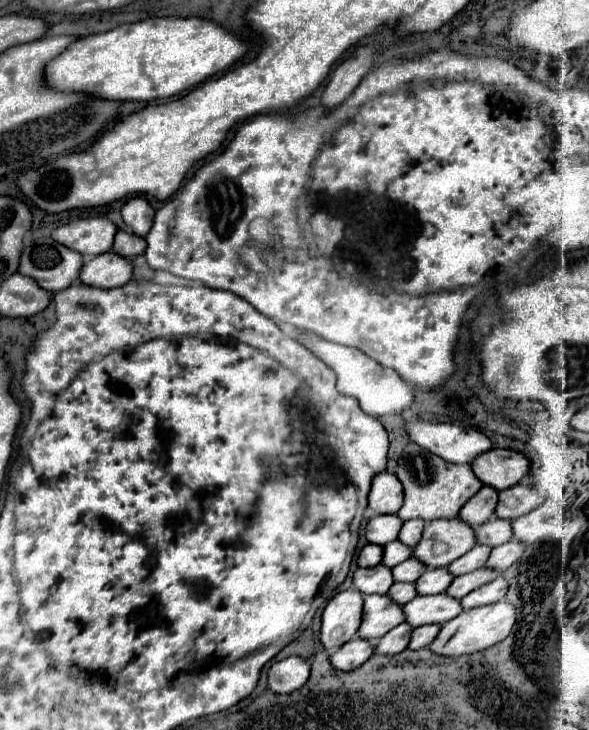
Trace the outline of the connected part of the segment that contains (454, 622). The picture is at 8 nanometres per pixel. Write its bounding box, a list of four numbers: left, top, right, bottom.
[430,600,516,656]

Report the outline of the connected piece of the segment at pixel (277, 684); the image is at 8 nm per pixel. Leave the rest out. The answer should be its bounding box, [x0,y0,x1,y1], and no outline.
[268,656,310,694]

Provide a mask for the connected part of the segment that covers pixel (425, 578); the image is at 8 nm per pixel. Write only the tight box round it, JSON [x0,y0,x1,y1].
[416,568,454,596]

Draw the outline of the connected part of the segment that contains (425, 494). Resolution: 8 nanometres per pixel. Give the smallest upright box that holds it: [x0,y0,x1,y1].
[396,442,482,522]

